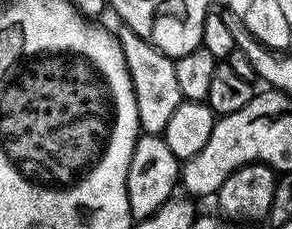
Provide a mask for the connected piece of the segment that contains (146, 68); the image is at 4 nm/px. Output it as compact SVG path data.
M120 24L117 27L114 33L122 48L126 68L130 72L130 80L138 104L140 129L144 134L163 135L166 124L170 124L170 116L174 116L174 108L178 108L182 101L175 61L167 58L162 51L154 48L146 40L142 40L142 36L135 34L129 26Z

